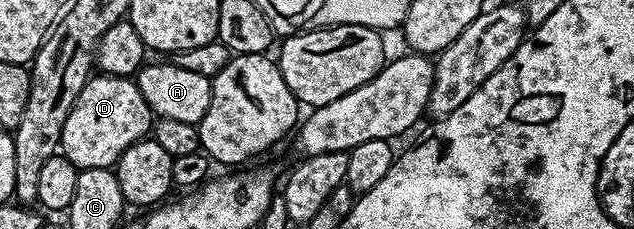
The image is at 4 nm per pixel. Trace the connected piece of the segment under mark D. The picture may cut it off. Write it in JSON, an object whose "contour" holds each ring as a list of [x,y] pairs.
{"contour":[[[94,73],[87,79],[84,89],[80,89],[68,113],[68,121],[64,121],[60,151],[72,165],[84,171],[113,168],[124,149],[151,134],[155,122],[156,116],[133,78]]]}

